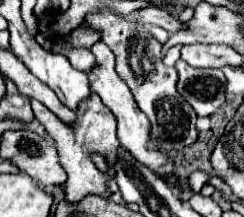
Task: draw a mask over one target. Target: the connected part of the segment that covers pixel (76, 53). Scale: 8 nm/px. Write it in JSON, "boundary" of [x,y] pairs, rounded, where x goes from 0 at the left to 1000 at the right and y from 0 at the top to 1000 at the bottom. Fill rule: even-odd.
{"boundary":[[[283,230],[283,249],[266,249],[283,267],[283,286],[316,313],[316,323],[348,323],[365,332],[381,313],[381,258],[365,249],[365,230]]]}

